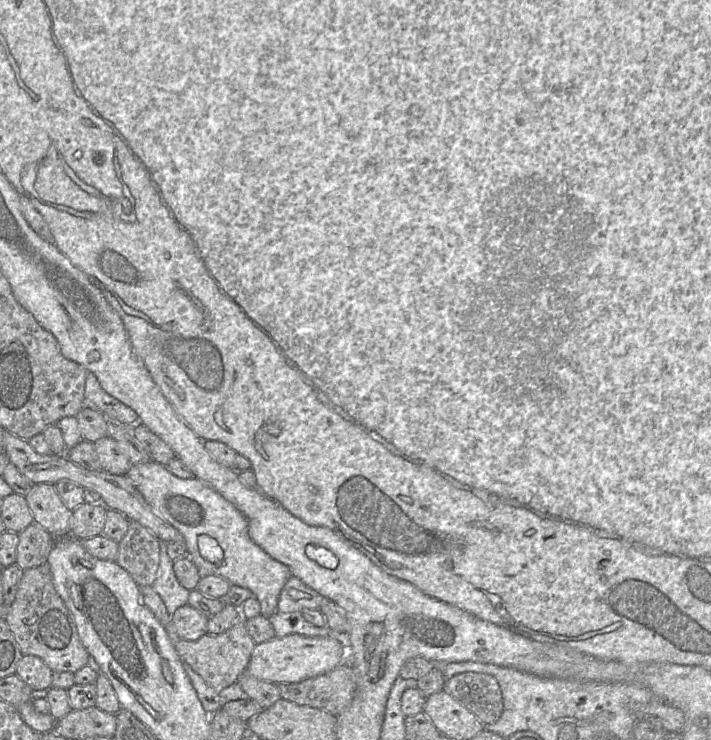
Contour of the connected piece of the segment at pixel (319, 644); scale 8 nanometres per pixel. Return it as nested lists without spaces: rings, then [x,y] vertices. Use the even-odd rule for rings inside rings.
[[[290,634],[256,644],[245,674],[259,680],[275,683],[298,683],[325,674],[346,662],[348,653],[345,640],[335,636],[308,637]]]

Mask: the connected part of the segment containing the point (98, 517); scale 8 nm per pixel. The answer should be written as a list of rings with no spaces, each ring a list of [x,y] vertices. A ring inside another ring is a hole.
[[[83,503],[72,513],[71,535],[80,540],[103,535],[107,508],[104,505]]]

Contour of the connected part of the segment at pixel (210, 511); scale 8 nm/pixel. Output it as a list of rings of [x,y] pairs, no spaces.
[[[155,461],[133,464],[126,476],[142,494],[153,511],[183,535],[188,557],[198,567],[202,577],[221,576],[232,585],[249,589],[253,592],[254,597],[259,600],[261,615],[266,618],[270,618],[278,612],[279,596],[287,580],[292,577],[291,571],[288,566],[274,560],[253,542],[248,534],[248,521],[234,504],[198,478],[179,478],[172,474],[166,466]]]

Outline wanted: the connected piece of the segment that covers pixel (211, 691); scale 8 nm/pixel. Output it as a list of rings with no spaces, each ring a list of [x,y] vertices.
[[[184,664],[184,668],[197,692],[204,710],[209,715],[222,711],[224,706],[231,701],[249,698],[239,683],[234,683],[230,687],[216,691],[213,687],[208,685],[200,675],[194,672],[189,665]]]

